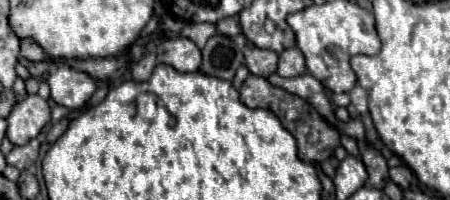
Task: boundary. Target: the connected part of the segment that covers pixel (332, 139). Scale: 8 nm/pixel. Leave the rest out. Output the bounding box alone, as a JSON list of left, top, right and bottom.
[240,75,340,163]

